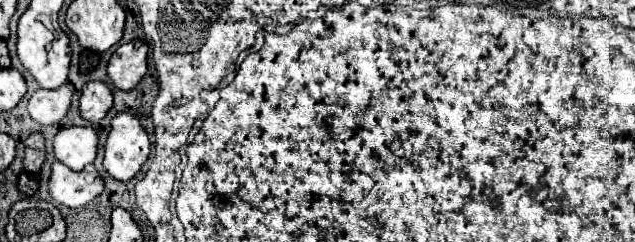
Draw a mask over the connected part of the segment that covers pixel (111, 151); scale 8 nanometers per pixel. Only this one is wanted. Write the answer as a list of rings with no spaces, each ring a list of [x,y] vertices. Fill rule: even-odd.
[[[117,113],[105,141],[105,171],[119,181],[129,181],[149,157],[149,137],[131,113]]]

